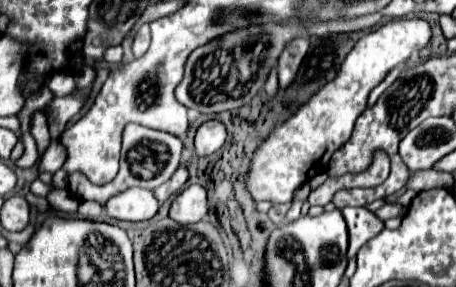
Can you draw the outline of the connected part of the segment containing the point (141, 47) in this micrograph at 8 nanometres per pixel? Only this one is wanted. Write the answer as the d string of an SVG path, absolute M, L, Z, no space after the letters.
M144 25L144 27L140 27L140 31L138 31L138 35L136 35L134 43L132 43L134 57L142 57L146 53L148 45L150 45L150 27Z

